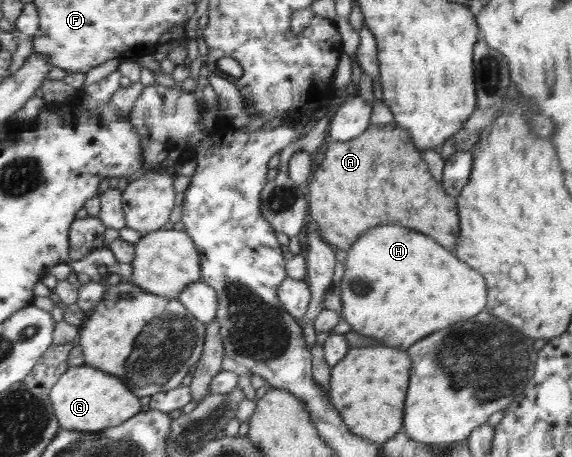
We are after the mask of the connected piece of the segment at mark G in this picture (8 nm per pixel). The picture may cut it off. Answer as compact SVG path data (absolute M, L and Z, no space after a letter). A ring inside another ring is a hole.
M88 364L70 368L56 383L51 396L61 427L66 430L104 431L124 424L144 410L140 396L121 377Z

